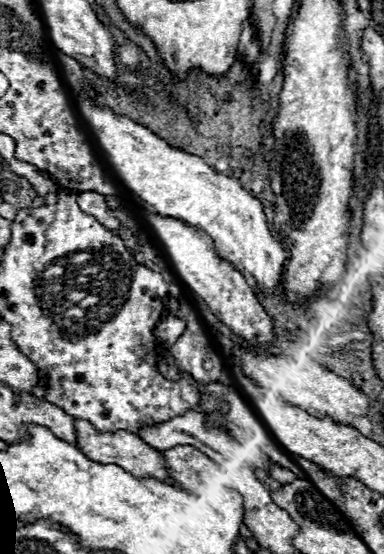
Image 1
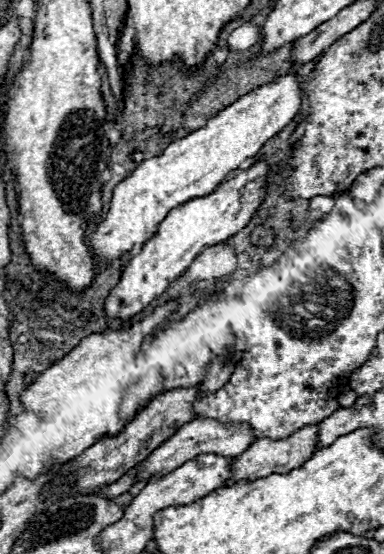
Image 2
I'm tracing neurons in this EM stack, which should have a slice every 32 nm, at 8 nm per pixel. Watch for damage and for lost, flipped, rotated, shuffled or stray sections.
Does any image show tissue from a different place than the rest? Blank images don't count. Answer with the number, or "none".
none

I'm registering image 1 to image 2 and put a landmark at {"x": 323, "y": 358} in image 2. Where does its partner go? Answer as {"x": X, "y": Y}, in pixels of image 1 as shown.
{"x": 64, "y": 349}

